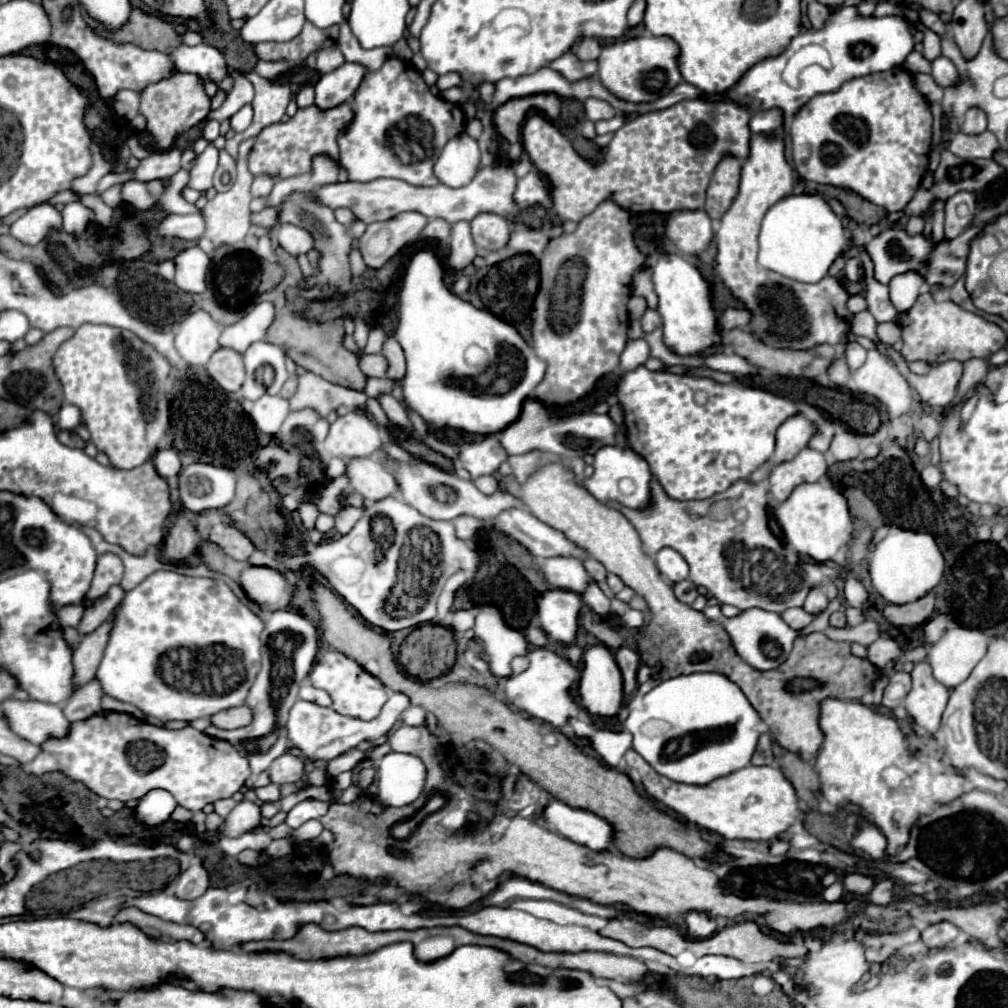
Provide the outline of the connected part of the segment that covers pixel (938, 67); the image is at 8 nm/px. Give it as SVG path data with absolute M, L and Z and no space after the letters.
M939 56L933 60L933 72L931 72L933 80L941 86L941 88L949 88L949 86L957 86L961 82L961 76L957 72L957 68L953 66L953 62L945 56Z

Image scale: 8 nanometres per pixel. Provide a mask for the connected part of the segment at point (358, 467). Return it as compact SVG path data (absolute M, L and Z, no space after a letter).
M357 458L351 460L345 472L351 480L351 486L367 500L379 502L399 490L397 480L393 478L387 468L383 468L379 462L371 458Z

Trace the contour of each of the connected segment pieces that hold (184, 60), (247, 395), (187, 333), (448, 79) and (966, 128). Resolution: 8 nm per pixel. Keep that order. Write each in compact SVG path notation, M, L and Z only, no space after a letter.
M181 44L171 52L171 60L179 72L195 74L201 80L211 80L215 84L219 84L229 72L223 54L209 44L197 46Z
M253 342L243 354L247 378L243 384L243 408L250 417L255 402L263 394L279 394L287 380L285 352L269 342Z
M203 310L189 314L175 336L175 348L191 366L205 366L219 346L221 326Z
M449 72L449 74L439 76L437 88L439 88L439 90L447 90L447 88L453 88L453 86L459 86L461 82L463 82L463 80L461 80L461 76L459 76L457 72Z
M969 110L963 116L963 122L961 122L963 134L981 134L985 130L987 130L987 122L985 122L985 114L981 114L981 110Z

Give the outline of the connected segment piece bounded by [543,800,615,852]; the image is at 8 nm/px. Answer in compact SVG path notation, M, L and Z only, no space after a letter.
M551 800L547 804L547 808L543 810L543 818L561 836L595 852L609 850L615 838L615 830L607 820L599 818L593 812L565 806L559 800Z

